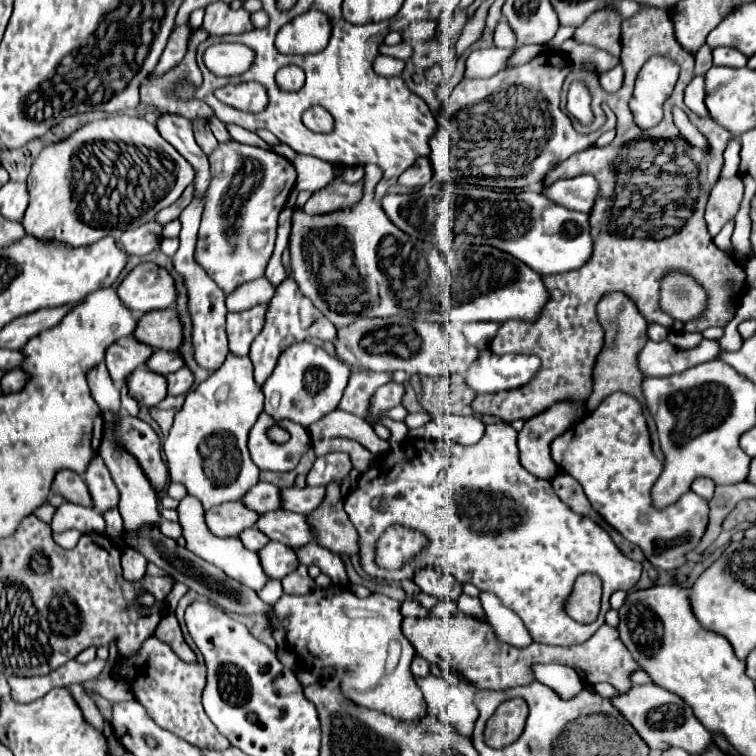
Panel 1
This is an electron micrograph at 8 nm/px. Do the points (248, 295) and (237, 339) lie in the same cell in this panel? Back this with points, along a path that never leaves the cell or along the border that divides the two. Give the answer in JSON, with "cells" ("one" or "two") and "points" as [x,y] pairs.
{"cells":"two","points":[[227,312],[241,313],[242,311],[248,311],[248,309],[252,309],[252,307],[257,307],[261,304],[268,304]]}

